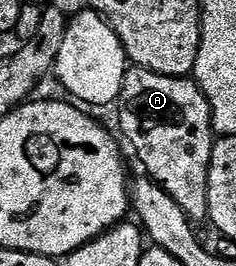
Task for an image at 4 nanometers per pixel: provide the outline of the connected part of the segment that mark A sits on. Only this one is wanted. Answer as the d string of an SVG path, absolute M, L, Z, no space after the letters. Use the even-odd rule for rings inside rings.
M133 65L126 70L123 77L123 89L120 99L115 104L115 110L117 123L125 134L124 142L133 146L138 161L145 166L144 174L155 180L168 195L175 197L179 209L183 209L190 221L197 225L201 222L204 224L209 217L207 189L215 132L213 112L209 109L207 97L201 92L201 86L189 77L164 75Z

